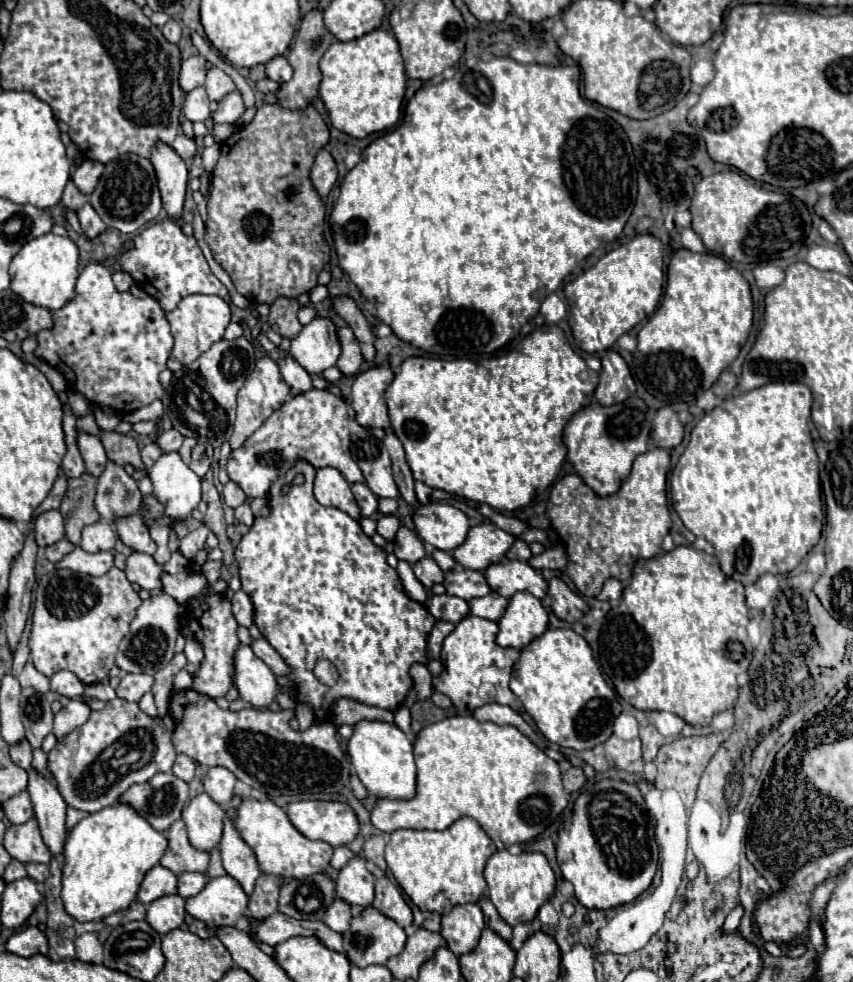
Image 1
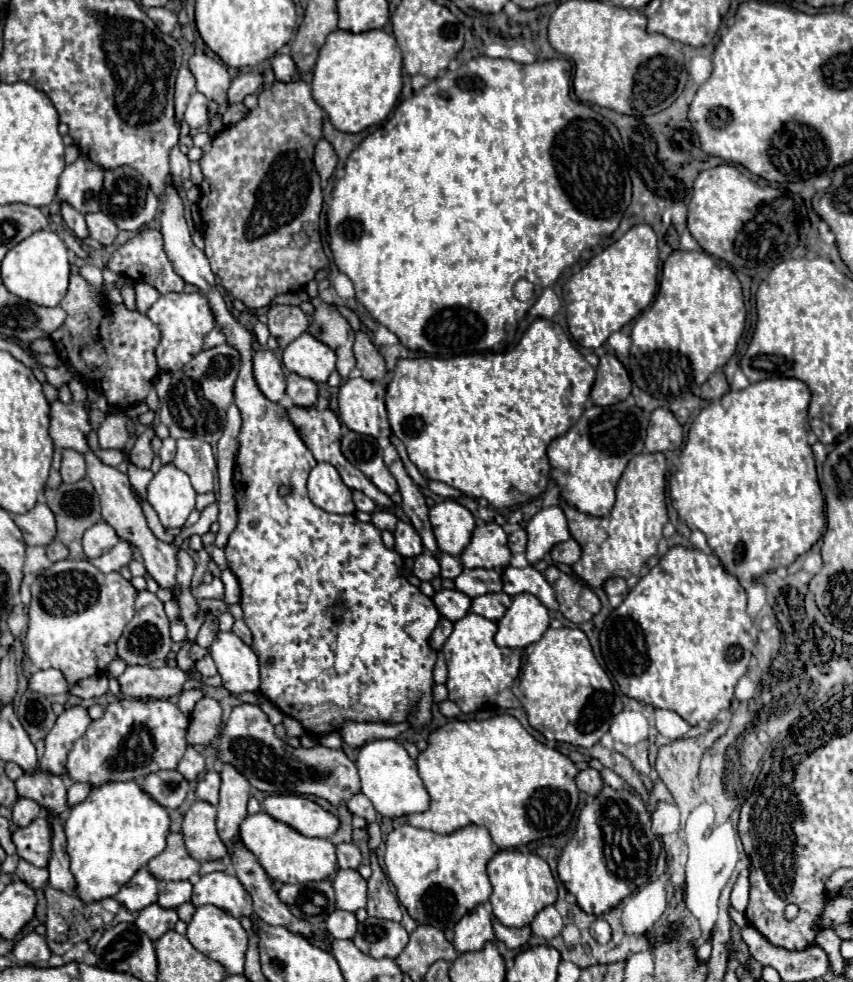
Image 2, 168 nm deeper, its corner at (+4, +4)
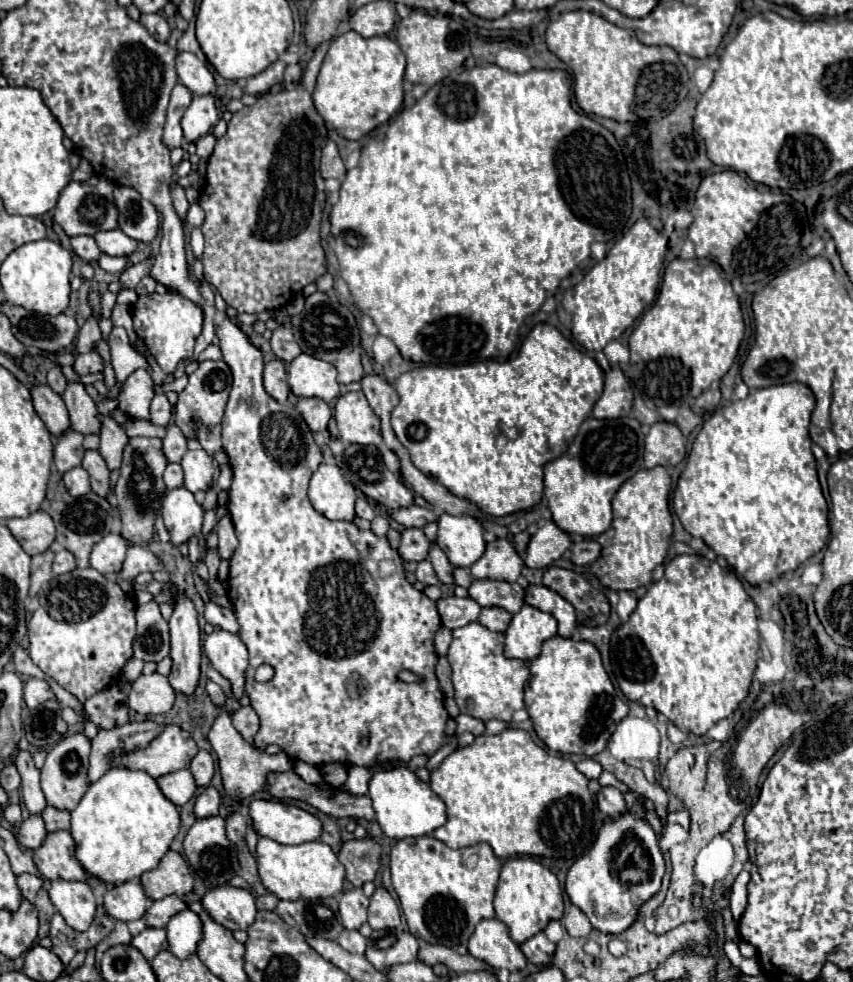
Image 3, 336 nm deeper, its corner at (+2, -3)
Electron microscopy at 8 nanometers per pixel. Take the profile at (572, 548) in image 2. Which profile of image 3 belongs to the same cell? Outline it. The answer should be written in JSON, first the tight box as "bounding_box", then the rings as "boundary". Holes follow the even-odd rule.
{"bounding_box":[572,540,602,566],"boundary":[[[576,540],[572,548],[572,562],[578,566],[594,562],[602,552],[602,546],[596,540]]]}

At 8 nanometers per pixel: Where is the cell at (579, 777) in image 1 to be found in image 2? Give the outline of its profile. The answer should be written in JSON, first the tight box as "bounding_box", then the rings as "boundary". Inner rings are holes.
{"bounding_box":[576,769,604,795],"boundary":[[[584,769],[584,771],[578,771],[576,785],[578,785],[580,791],[584,791],[588,795],[596,795],[602,789],[604,783],[602,783],[600,773],[596,769]]]}

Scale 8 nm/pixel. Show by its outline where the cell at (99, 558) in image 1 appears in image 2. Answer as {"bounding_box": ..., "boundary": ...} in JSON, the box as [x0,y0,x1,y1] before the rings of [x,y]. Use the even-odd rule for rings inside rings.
{"bounding_box":[88,541,132,573],"boundary":[[[120,541],[118,545],[114,545],[108,553],[96,557],[96,559],[88,559],[90,563],[94,563],[102,573],[110,573],[110,571],[118,571],[122,565],[128,565],[132,557],[130,551],[130,543]]]}

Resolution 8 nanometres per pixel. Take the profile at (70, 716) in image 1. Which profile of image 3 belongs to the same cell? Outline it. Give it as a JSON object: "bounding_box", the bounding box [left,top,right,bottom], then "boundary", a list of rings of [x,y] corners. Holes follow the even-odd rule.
{"bounding_box":[42,734,90,810],"boundary":[[[84,734],[66,736],[48,752],[46,764],[42,768],[42,792],[50,806],[58,810],[76,808],[78,800],[86,794],[88,788],[88,754],[90,754],[90,740]]]}

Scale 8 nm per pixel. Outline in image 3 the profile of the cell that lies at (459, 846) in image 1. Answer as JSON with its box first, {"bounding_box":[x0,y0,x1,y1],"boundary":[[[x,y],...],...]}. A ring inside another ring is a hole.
{"bounding_box":[390,836,502,948],"boundary":[[[434,836],[398,840],[390,852],[392,886],[400,898],[400,906],[408,922],[408,930],[414,936],[420,936],[422,940],[426,940],[428,944],[444,944],[448,948],[468,944],[476,924],[484,918],[494,918],[492,900],[494,900],[500,868],[502,868],[502,862],[498,856],[494,856],[488,844],[476,844],[476,846],[452,850],[444,842],[436,840]]]}

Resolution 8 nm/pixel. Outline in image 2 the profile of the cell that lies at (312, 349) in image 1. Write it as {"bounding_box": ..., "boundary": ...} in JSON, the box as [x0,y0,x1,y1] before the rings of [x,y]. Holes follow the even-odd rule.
{"bounding_box":[282,331,336,381],"boundary":[[[304,331],[284,349],[282,361],[292,373],[298,373],[312,381],[326,381],[334,371],[336,353],[314,335]]]}

